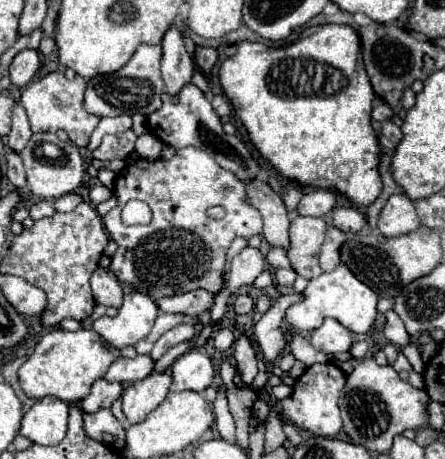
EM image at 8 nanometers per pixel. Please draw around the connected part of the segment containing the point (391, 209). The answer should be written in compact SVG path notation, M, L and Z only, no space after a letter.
M392 195L384 205L378 229L384 237L400 237L412 233L420 227L420 219L416 215L414 203L406 195Z

